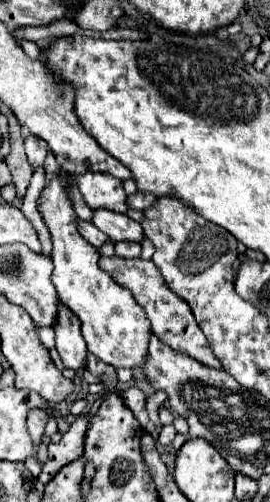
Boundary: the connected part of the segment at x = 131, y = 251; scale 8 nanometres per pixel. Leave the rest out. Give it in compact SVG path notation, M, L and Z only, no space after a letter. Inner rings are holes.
M129 241L115 243L115 255L125 257L125 259L137 259L137 257L141 257L141 245L139 243L129 243Z

